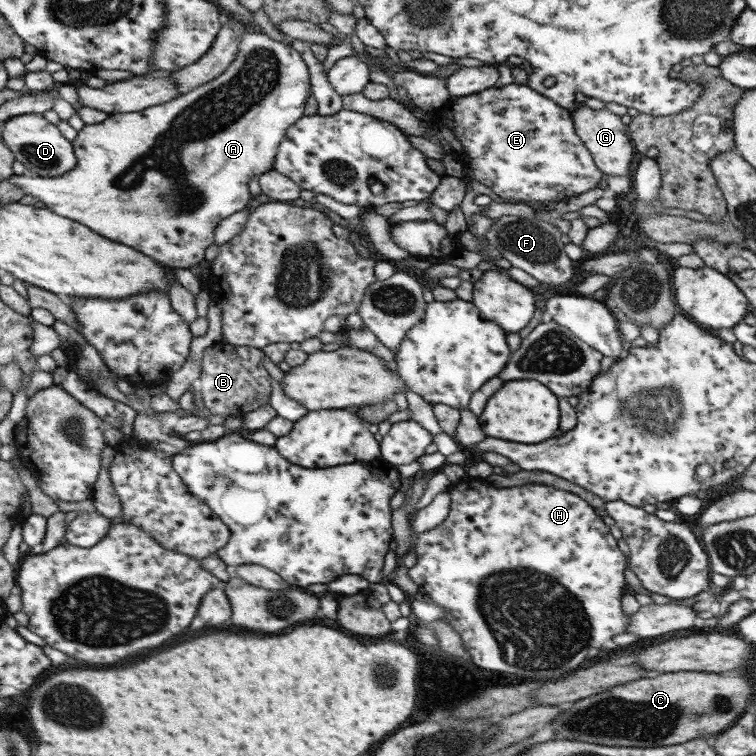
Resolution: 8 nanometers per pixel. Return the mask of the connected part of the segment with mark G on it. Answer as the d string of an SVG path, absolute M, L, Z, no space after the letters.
M580 104L570 110L570 117L574 126L575 134L581 139L585 148L590 152L594 165L603 176L628 176L631 177L629 162L633 156L632 143L626 134L626 127L621 123L620 116L607 109L592 110Z

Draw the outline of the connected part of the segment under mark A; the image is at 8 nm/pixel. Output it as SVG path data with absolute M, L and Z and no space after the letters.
M246 31L239 38L237 54L233 62L227 68L201 86L175 97L172 101L163 102L155 106L148 106L139 112L110 113L105 120L93 125L83 125L78 134L71 141L74 155L77 158L75 166L65 174L58 177L40 177L24 172L22 175L12 174L7 180L16 189L23 190L24 194L35 196L37 200L47 206L47 210L71 218L93 232L97 232L103 238L109 238L119 244L127 244L133 250L139 250L141 254L147 254L149 258L155 258L157 262L173 268L189 269L191 266L204 260L204 250L214 244L214 228L219 220L227 218L233 212L245 209L247 200L251 198L247 189L247 182L253 176L265 174L272 170L272 164L277 152L278 142L285 136L285 131L303 114L303 105L310 94L310 80L307 65L300 54L290 46L281 42L275 42L263 33Z

